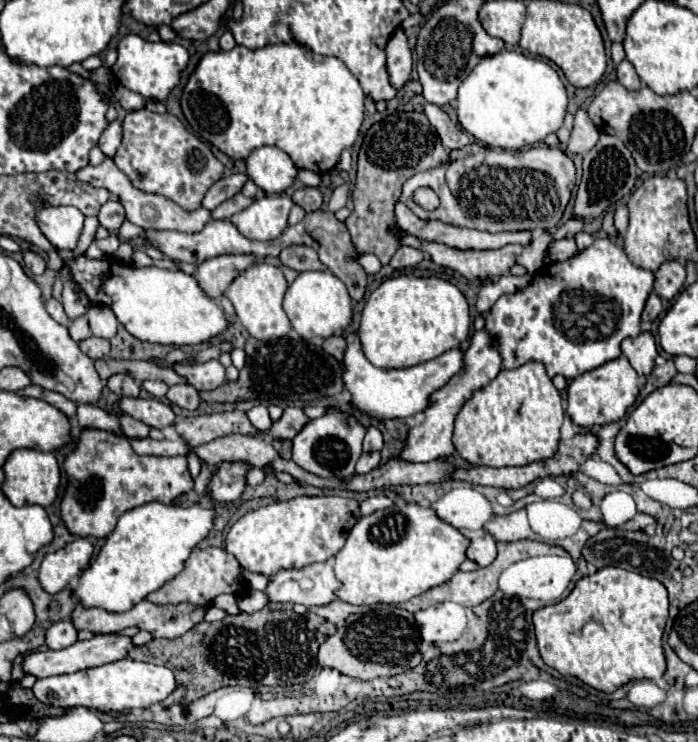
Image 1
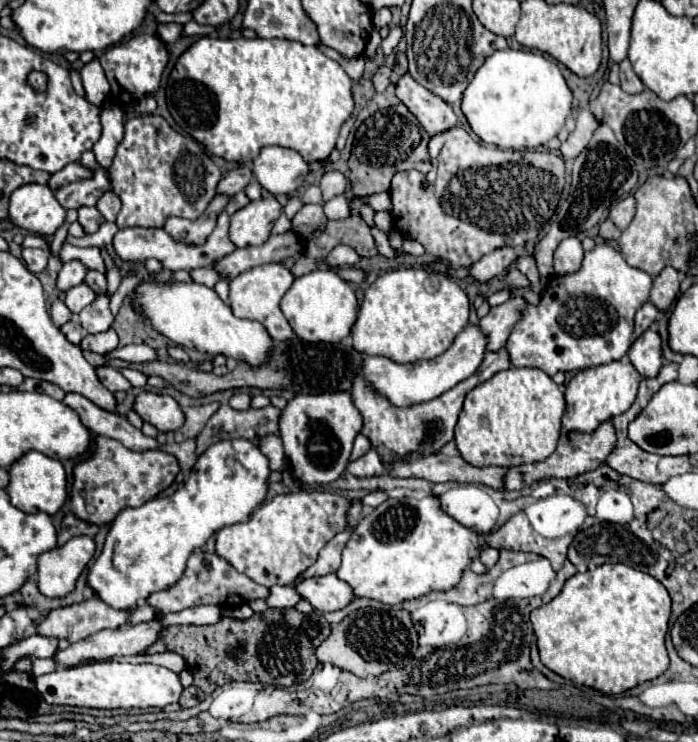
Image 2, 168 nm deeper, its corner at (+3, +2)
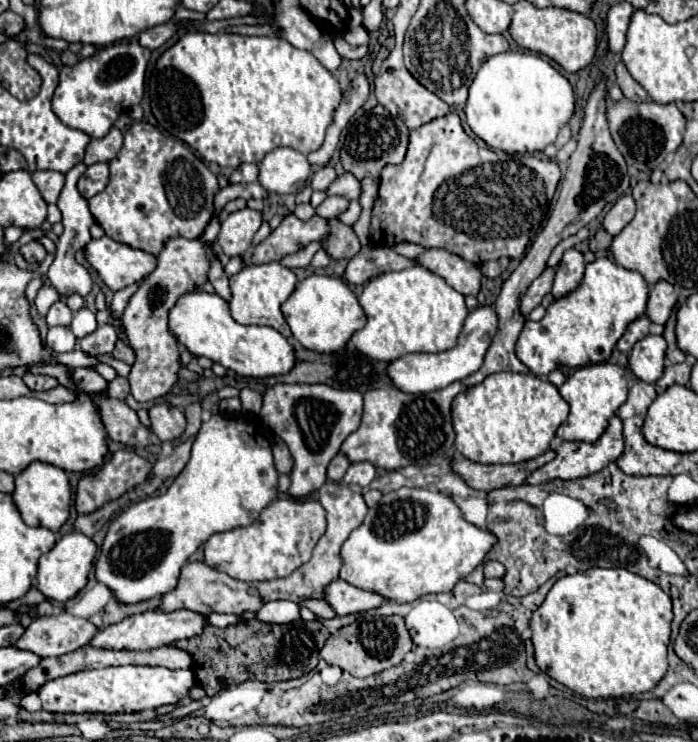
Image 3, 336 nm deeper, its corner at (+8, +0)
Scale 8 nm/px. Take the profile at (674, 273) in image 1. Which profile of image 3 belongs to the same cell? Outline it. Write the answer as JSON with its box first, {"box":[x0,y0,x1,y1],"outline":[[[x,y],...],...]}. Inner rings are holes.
{"box":[646,280,676,324],"outline":[[[658,280],[652,290],[650,290],[650,296],[648,296],[648,308],[646,308],[646,314],[652,322],[656,324],[666,324],[668,316],[672,314],[672,308],[676,304],[676,290],[670,282],[666,280]]]}

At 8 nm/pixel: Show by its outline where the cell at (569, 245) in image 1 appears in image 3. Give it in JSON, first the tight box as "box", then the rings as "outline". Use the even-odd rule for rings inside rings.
{"box":[552,248,586,298],"outline":[[[570,248],[564,252],[564,256],[558,264],[556,276],[554,276],[554,284],[552,284],[554,298],[560,298],[560,296],[572,292],[580,284],[580,280],[584,276],[584,264],[586,264],[584,256],[576,248]]]}

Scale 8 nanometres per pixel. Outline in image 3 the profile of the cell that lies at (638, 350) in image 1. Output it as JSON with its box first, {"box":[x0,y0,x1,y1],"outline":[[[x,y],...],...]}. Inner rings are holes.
{"box":[630,336,666,382],"outline":[[[646,336],[630,350],[630,370],[644,382],[656,382],[664,372],[666,342],[662,336]]]}

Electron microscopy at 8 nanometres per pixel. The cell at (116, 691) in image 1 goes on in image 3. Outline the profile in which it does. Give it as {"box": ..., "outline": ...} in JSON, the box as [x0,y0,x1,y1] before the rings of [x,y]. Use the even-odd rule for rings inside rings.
{"box":[38,666,194,714],"outline":[[[114,666],[100,670],[82,670],[56,680],[48,680],[38,688],[42,708],[48,712],[102,712],[124,714],[152,710],[164,704],[176,704],[194,686],[192,670],[168,670],[152,666]]]}

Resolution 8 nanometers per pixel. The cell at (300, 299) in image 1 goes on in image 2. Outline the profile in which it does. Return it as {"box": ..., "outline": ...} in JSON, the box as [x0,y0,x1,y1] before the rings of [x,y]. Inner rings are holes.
{"box":[281,270,357,342],"outline":[[[313,270],[305,276],[295,278],[293,286],[281,300],[281,310],[301,340],[305,340],[305,342],[339,342],[351,334],[351,326],[357,320],[357,298],[355,298],[355,292],[351,290],[351,286],[333,270]]]}

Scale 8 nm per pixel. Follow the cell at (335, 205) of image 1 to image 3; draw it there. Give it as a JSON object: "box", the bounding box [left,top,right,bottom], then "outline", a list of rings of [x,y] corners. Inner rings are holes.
{"box":[310,166,336,190],"outline":[[[324,166],[324,168],[320,168],[320,170],[312,176],[310,186],[312,186],[314,190],[326,190],[334,180],[336,180],[334,168],[332,168],[332,166]]]}

